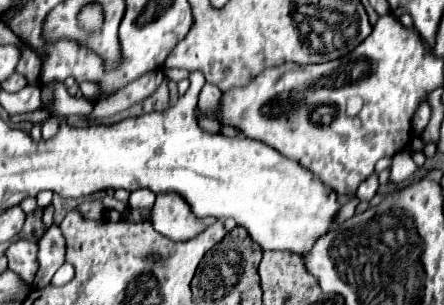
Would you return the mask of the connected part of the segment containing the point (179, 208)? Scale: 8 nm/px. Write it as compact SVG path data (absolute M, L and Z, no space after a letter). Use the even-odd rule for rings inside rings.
M178 193L156 195L152 223L158 233L174 241L190 241L208 227L204 219L194 217L190 205Z

